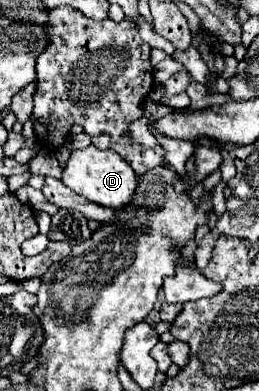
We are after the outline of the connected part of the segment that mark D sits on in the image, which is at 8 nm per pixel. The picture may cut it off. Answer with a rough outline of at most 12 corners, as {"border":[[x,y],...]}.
{"border":[[73,151],[63,183],[85,199],[123,209],[137,175],[115,151]]}

